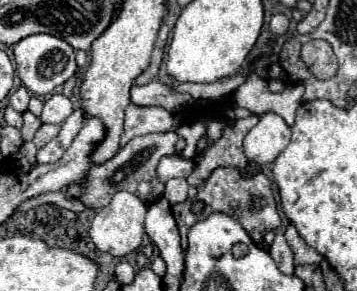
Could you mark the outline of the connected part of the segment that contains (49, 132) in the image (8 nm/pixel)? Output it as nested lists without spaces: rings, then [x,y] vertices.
[[[42,125],[36,135],[34,135],[34,145],[36,147],[44,147],[50,139],[54,139],[60,131],[60,125]]]

